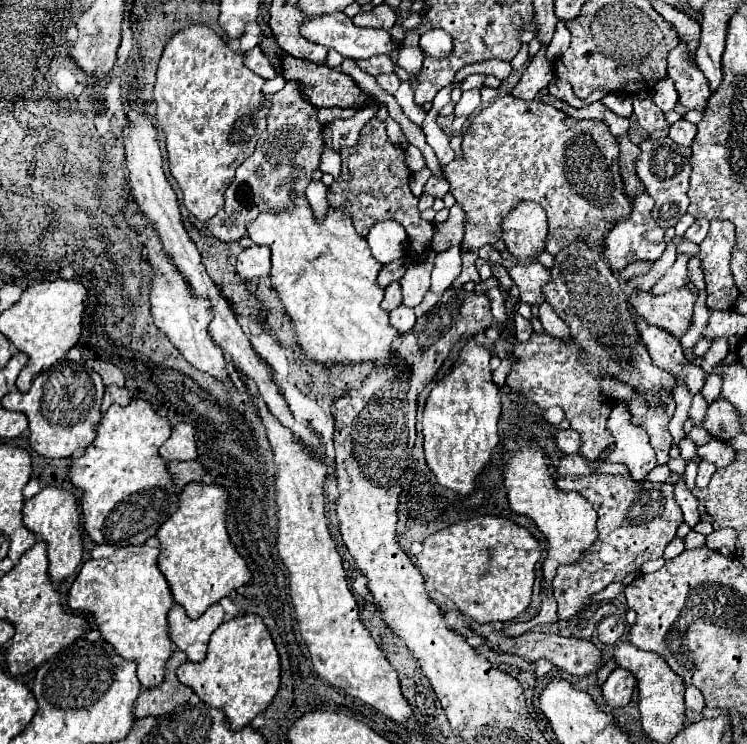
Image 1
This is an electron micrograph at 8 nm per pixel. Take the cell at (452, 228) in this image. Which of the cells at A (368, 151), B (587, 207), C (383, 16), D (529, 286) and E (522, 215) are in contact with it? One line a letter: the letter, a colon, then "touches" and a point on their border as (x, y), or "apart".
A: touches (432, 237)
B: touches (462, 221)
C: apart
D: apart
E: apart

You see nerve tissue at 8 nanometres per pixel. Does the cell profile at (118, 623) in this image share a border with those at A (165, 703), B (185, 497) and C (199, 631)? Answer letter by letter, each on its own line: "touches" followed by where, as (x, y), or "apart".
A: touches (162, 675)
B: touches (163, 576)
C: touches (166, 627)

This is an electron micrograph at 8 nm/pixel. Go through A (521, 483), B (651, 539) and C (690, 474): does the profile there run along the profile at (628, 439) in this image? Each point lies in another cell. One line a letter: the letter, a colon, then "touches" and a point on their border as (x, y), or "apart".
A: apart
B: touches (636, 481)
C: apart

